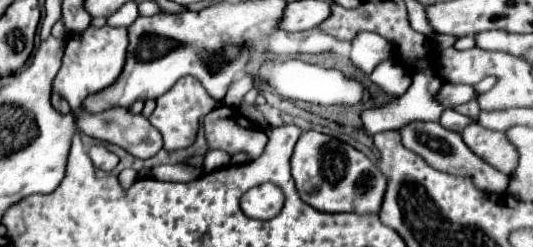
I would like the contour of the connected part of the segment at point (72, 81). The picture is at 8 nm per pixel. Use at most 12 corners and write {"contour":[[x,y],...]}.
{"contour":[[126,28],[72,36],[52,92],[80,110],[126,58]]}

